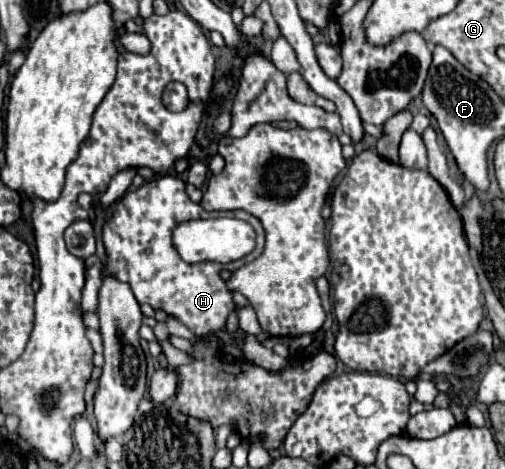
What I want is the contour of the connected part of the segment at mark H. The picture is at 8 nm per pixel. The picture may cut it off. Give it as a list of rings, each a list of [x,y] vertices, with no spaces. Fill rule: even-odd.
[[[161,175],[145,181],[139,189],[127,191],[115,205],[111,219],[103,225],[103,243],[107,249],[105,271],[131,285],[139,303],[149,303],[153,309],[163,309],[167,315],[183,321],[197,337],[207,337],[217,331],[225,331],[227,317],[235,309],[233,295],[221,279],[221,271],[235,271],[241,265],[257,259],[265,247],[265,233],[261,223],[245,211],[205,211],[193,203],[185,193],[185,183],[175,175]],[[207,217],[235,217],[247,221],[257,233],[255,249],[243,259],[219,265],[219,263],[185,263],[171,245],[171,231],[177,223],[189,219]]]

